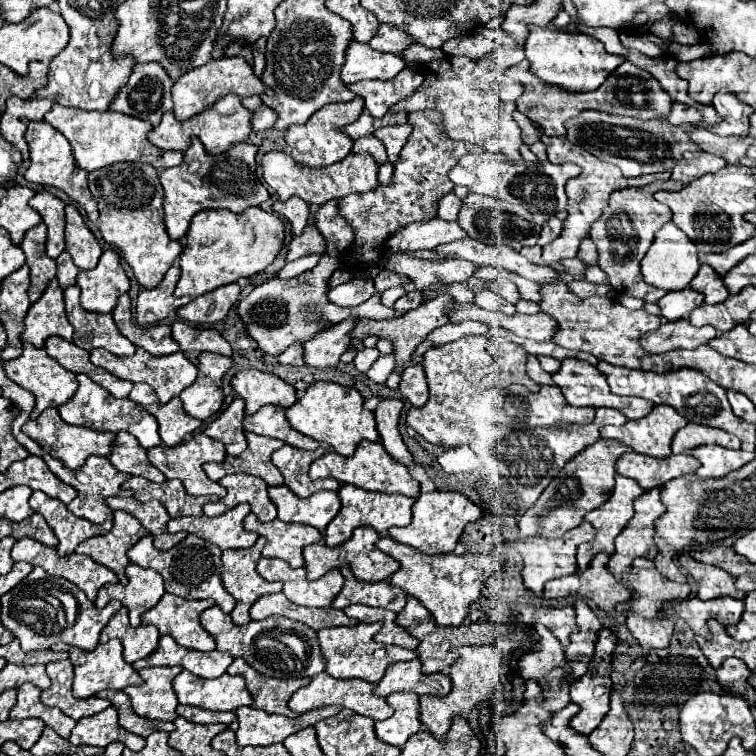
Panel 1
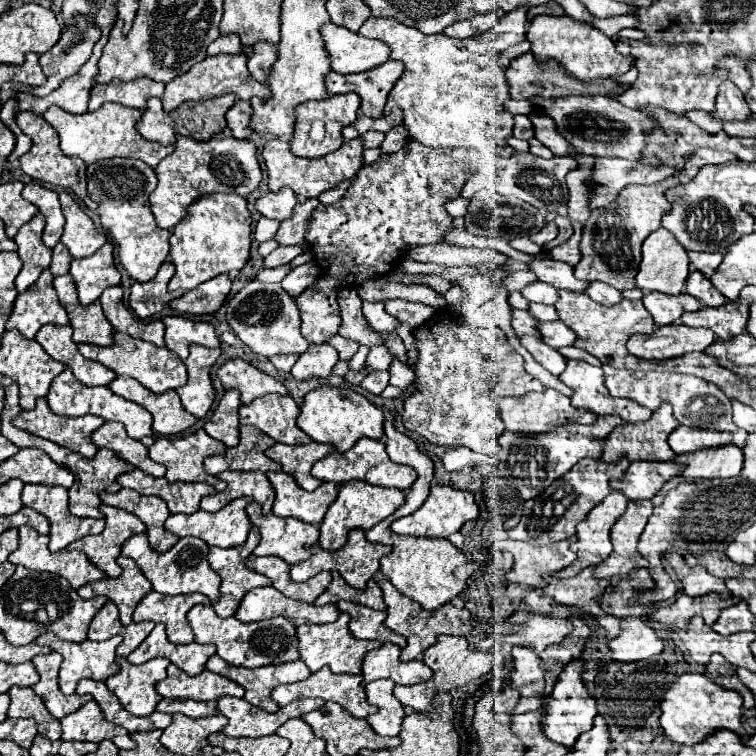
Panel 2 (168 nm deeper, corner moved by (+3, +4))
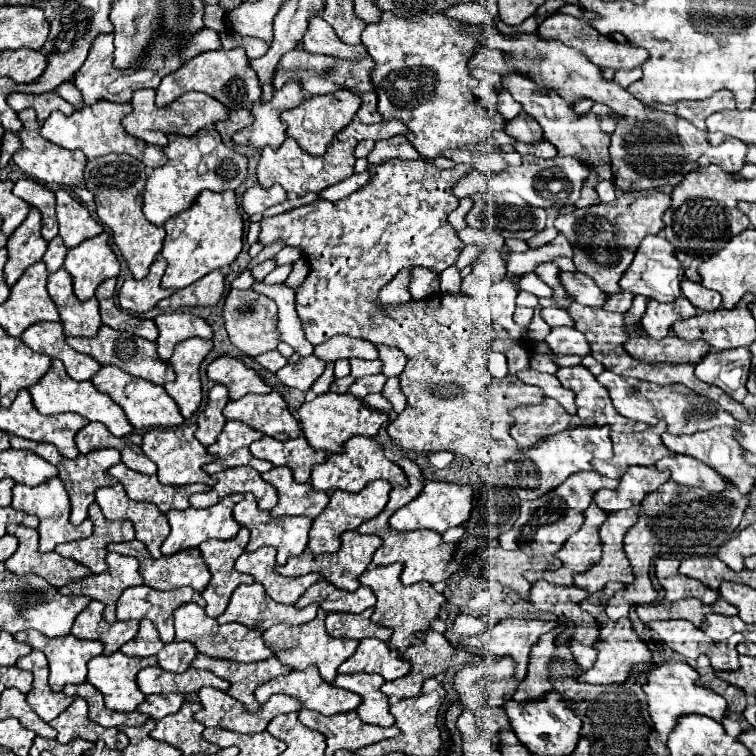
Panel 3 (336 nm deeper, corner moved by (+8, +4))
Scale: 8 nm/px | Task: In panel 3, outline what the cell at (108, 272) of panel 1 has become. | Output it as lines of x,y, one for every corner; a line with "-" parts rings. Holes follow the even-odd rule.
102,232
68,250
64,268
74,278
74,294
80,300
88,300
102,280
118,276
120,262
108,244
108,234

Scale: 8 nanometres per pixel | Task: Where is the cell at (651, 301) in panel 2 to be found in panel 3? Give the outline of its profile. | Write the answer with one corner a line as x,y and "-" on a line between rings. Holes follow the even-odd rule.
678,298
670,304
658,304
650,300
642,318
642,326
650,338
660,340
670,334
670,328
674,322
686,320
694,314
696,314
696,308
686,298

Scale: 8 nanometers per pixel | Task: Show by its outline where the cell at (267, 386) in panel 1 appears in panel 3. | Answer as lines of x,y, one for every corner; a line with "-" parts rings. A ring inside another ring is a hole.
220,356
208,364
208,378
224,384
228,388
230,400
238,400
246,394
268,394
272,390
258,378
254,370
230,356

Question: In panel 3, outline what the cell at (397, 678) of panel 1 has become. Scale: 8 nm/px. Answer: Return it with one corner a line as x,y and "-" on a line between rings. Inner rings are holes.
378,638
360,640
358,650
338,668
340,674
356,674
356,672
376,672
384,680
396,680
410,672
410,664
402,660
402,656
392,650
386,642

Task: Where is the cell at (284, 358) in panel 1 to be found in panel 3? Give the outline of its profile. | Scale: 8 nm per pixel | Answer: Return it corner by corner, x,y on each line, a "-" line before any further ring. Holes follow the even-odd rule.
270,350
270,352
266,352
266,354
260,354
260,356
256,358
256,362
258,362
260,366
264,366
266,370
270,370
270,372
278,372
282,366
288,364
288,360
286,360
278,350

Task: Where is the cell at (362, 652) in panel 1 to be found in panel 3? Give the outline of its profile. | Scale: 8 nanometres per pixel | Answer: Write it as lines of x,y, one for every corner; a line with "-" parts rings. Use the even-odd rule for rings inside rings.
318,610
318,616
312,622
306,622
306,624
300,624
300,626
276,624
276,626
268,628
262,634
262,638
264,638
266,646
272,648
274,656
282,664
286,664
286,666
290,666
294,670
304,670
306,666
314,664
314,666
318,666
320,678
324,682
332,682
334,676
336,676
338,666
356,652
358,640
346,640
346,638
332,638
332,636
328,636
326,630
324,630
324,618
326,618
326,612

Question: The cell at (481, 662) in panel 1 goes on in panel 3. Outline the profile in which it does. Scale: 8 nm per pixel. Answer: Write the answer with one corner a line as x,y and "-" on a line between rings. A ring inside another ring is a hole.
428,630
424,632
424,638
422,638
422,644
418,646
410,646
404,656
404,660
408,660
412,664
408,676
402,676
398,680
392,680
392,682
384,682
382,686
382,692
386,696
398,696
398,698
408,698
408,696
416,696
420,694
420,688
422,688
422,682
426,678
432,678
436,676
438,672
446,672
448,668
460,668
460,666
468,666
468,664
474,664
478,658
474,654
468,654
464,650
456,650
450,646
450,642
444,638
444,634
436,632
436,630

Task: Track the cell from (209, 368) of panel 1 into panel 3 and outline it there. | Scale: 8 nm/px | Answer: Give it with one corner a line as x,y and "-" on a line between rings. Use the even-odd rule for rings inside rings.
202,338
184,340
174,348
170,366
176,372
176,380
164,384
164,388
178,404
180,414
184,418
190,418
194,410
200,406
202,400
200,364
210,350
212,350
212,342

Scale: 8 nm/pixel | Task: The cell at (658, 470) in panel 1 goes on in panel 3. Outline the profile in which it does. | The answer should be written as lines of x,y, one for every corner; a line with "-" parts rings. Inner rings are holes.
630,466
620,478
616,490
598,490
594,504
604,512
616,512
622,508
638,506
646,494
660,488
660,484
670,480
670,472
658,472
654,466

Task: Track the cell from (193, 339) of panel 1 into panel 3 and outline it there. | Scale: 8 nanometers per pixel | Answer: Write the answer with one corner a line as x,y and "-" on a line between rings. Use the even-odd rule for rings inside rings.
174,312
174,314
160,314
154,318
158,326
158,356
162,360
170,360
174,346
188,338
212,338
212,330
200,316
194,316
190,312

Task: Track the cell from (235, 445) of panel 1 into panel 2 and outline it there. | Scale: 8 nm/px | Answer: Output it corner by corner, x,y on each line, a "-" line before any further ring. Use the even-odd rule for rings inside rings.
227,390
215,408
213,416
205,422
205,432
223,442
225,446
239,444
239,408
241,408
241,396
235,390

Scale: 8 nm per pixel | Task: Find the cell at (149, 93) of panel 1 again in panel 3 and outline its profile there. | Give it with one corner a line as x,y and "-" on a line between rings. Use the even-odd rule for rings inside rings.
64,82
64,84
60,84
56,90
52,90
52,92
56,92
56,94
60,94
66,102
70,102
74,108
82,108
84,104
82,104
82,98
80,98
80,94
78,94
78,88
72,84
72,82

